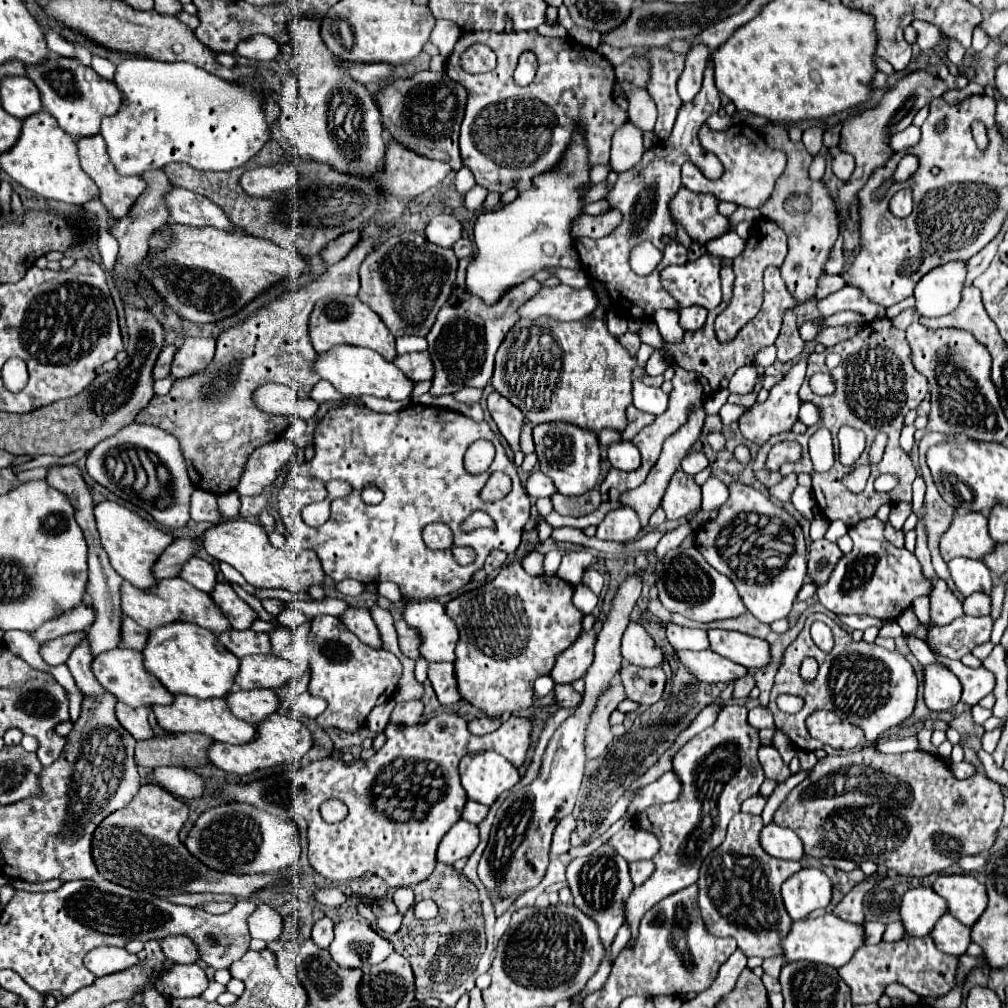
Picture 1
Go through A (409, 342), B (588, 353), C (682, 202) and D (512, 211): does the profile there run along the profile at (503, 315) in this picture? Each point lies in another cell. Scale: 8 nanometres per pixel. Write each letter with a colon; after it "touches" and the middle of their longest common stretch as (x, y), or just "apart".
A: touches (427, 343)
B: touches (498, 348)
C: apart
D: touches (481, 297)

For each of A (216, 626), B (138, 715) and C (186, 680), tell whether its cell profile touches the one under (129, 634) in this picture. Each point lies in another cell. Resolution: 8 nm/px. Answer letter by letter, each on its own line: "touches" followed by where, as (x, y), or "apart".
A: touches (136, 622)
B: apart
C: touches (145, 641)

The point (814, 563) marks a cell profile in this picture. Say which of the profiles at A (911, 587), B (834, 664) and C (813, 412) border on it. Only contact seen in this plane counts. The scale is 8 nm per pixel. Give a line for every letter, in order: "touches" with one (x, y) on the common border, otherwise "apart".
A: touches (832, 572)
B: apart
C: apart

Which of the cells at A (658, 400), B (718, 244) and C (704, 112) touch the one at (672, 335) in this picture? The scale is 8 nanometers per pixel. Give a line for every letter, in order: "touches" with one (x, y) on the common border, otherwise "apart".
A: apart
B: apart
C: touches (664, 308)

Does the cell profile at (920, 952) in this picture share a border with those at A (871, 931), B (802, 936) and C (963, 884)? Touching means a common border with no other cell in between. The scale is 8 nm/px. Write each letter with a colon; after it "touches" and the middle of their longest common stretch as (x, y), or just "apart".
A: touches (873, 944)
B: touches (851, 957)
C: apart

